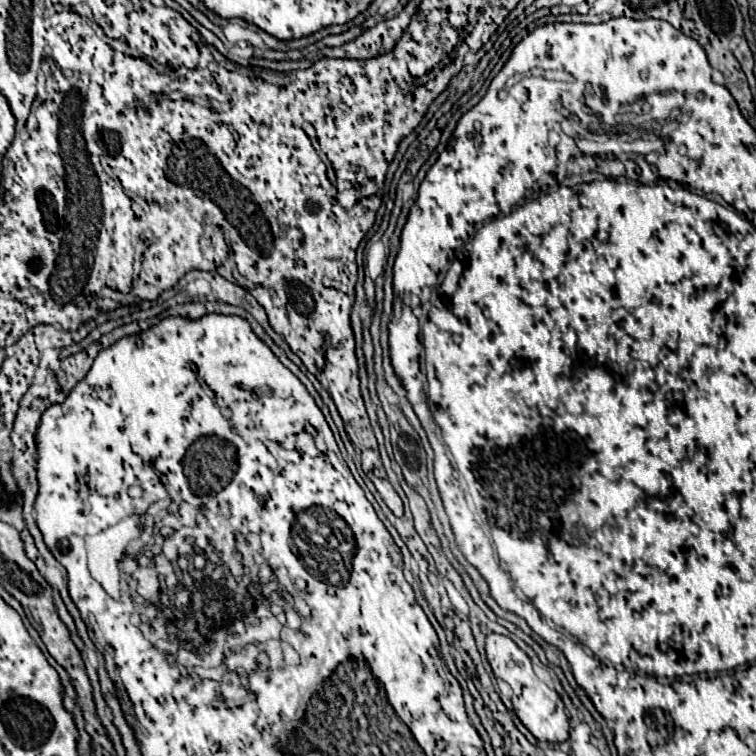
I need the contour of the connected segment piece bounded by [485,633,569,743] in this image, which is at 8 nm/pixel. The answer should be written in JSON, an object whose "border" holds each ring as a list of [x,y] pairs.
{"border":[[[495,633],[487,635],[485,653],[487,653],[487,661],[489,661],[495,677],[509,683],[509,687],[513,689],[513,693],[515,693],[515,695],[511,695],[513,711],[521,719],[521,723],[533,733],[533,737],[541,743],[567,741],[569,739],[569,717],[565,715],[563,701],[559,699],[559,695],[553,689],[549,689],[545,683],[541,683],[535,677],[529,657],[509,637],[495,635]]]}

